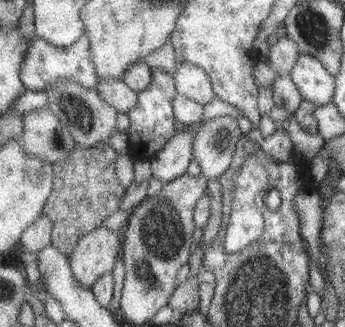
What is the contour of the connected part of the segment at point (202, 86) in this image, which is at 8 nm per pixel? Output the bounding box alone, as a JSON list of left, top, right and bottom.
[173,62,217,106]

